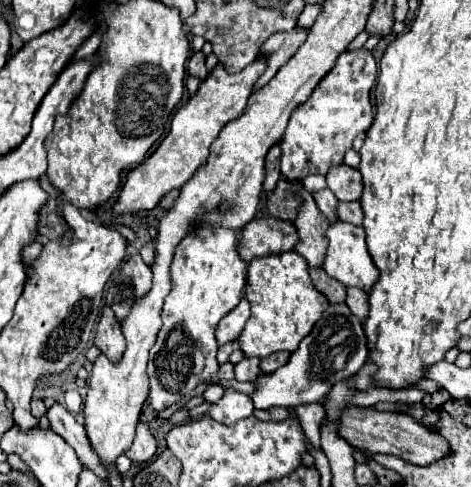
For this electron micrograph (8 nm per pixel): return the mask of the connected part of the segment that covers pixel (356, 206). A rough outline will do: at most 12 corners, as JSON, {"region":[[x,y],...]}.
{"region":[[339,202],[337,212],[343,222],[363,224],[359,202]]}

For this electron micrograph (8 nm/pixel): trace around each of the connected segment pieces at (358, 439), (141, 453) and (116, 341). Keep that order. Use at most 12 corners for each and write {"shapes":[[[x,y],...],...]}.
{"shapes":[[[351,406],[339,434],[353,448],[427,466],[449,454],[411,416]],[[139,420],[137,436],[125,452],[133,462],[155,456],[155,438]],[[105,306],[95,346],[115,364],[125,352],[121,324]]]}

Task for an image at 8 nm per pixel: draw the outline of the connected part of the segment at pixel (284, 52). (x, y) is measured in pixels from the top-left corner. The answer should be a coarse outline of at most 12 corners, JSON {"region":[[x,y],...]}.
{"region":[[295,26],[273,34],[261,50],[269,56],[265,76],[255,88],[269,82],[275,72],[307,40],[309,28]]}

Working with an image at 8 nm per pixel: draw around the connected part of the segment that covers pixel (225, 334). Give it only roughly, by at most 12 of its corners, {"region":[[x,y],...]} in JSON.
{"region":[[249,302],[223,316],[215,330],[217,344],[237,340],[249,320]]}

